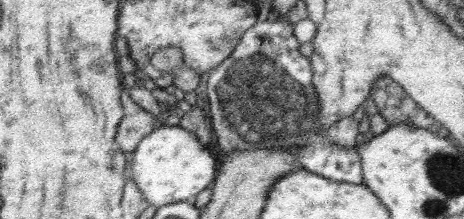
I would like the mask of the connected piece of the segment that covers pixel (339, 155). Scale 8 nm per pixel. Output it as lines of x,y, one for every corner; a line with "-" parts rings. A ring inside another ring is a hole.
285,17
272,22
257,21
243,33
230,56
210,72
202,99
209,104
213,137
227,154
259,148
291,148
299,165
309,172
361,185
359,153
333,143
326,133
321,133
317,123
317,93
311,83
311,60
301,54
294,28

